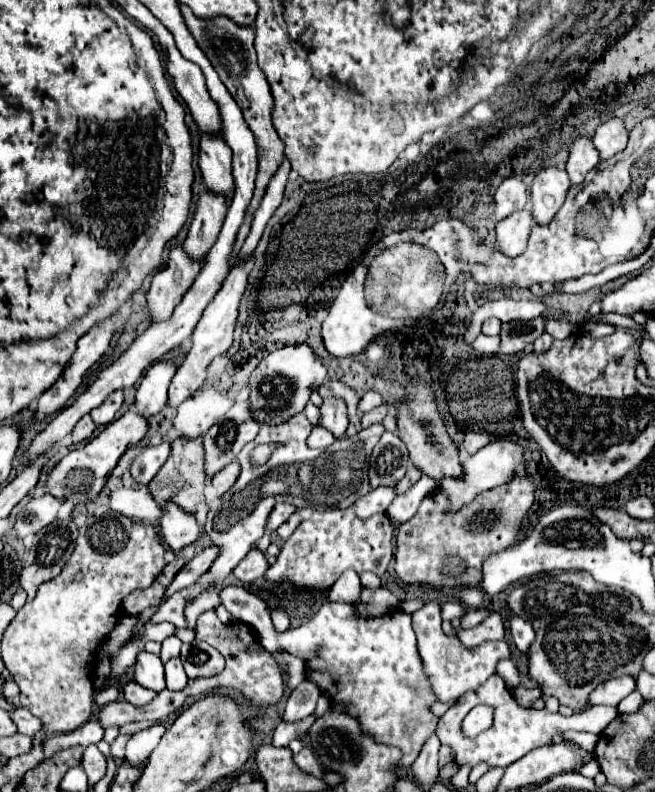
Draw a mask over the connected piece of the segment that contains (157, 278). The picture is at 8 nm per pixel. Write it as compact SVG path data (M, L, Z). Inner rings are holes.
M184 247L170 249L168 261L154 273L148 293L148 311L152 321L162 321L172 315L174 307L192 287L200 269L202 265L192 259Z

